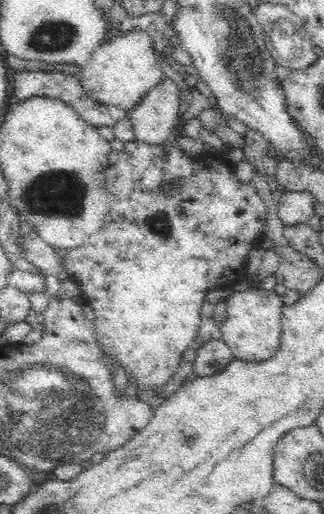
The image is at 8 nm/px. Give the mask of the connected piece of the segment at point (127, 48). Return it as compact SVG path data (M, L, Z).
M139 29L114 37L105 46L94 51L94 54L80 63L74 71L86 97L103 105L117 106L128 113L167 73L163 58L153 47L151 36Z

